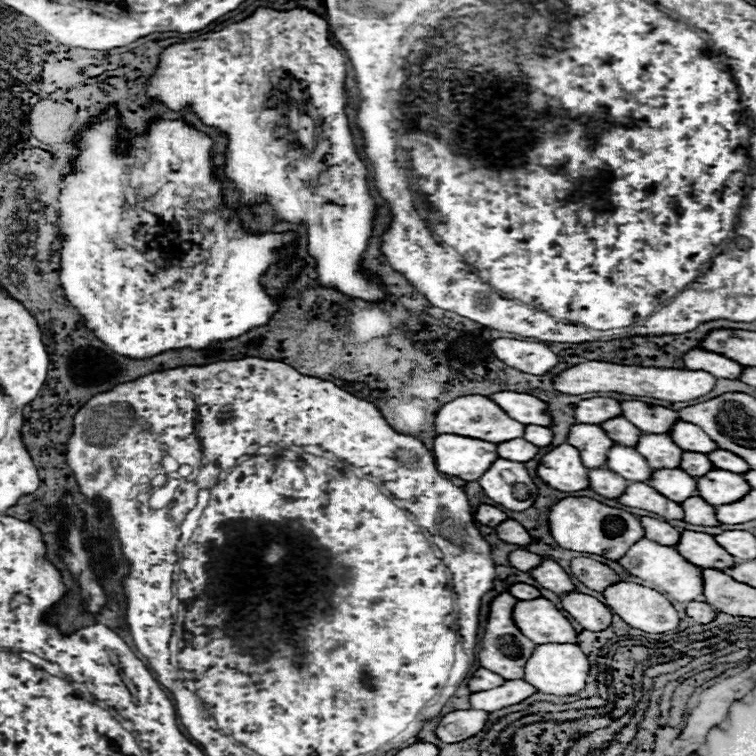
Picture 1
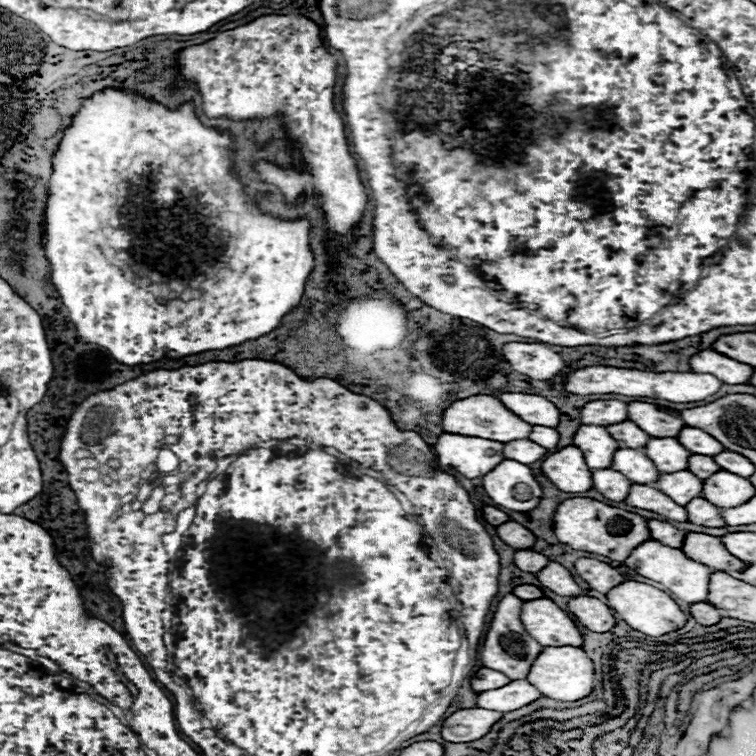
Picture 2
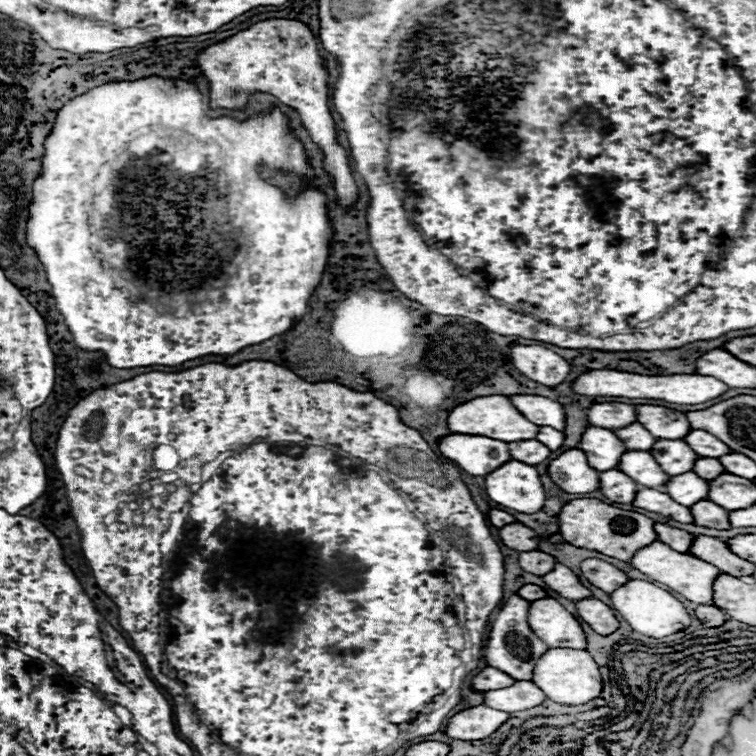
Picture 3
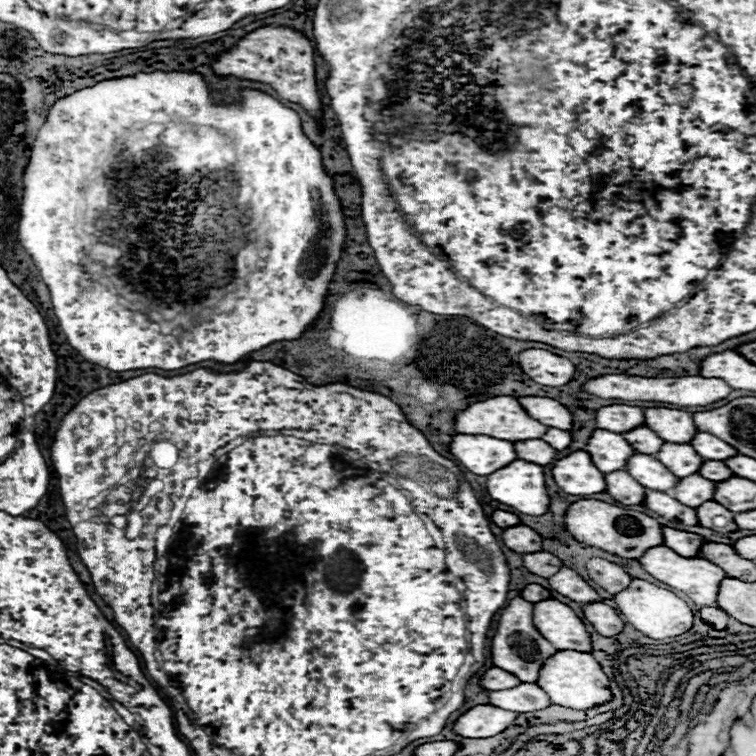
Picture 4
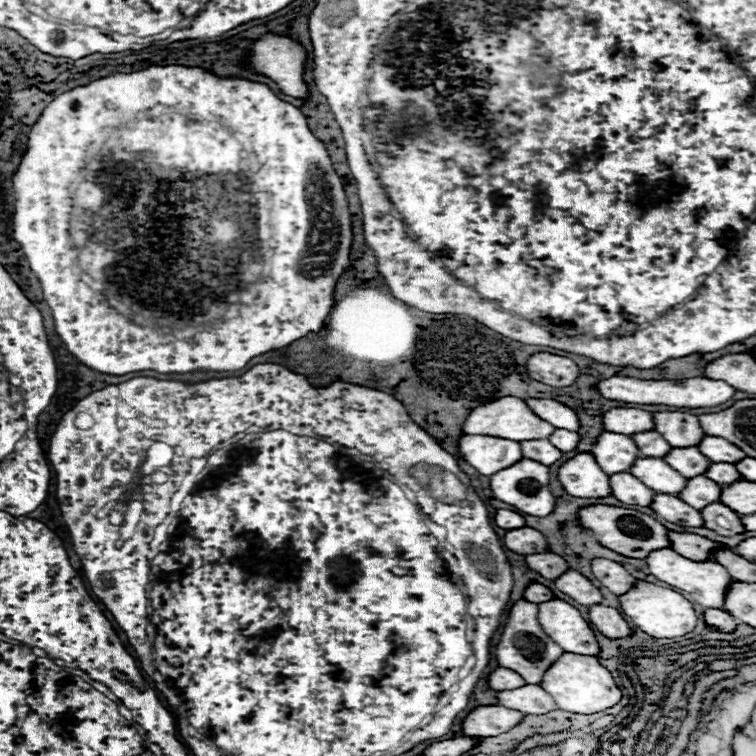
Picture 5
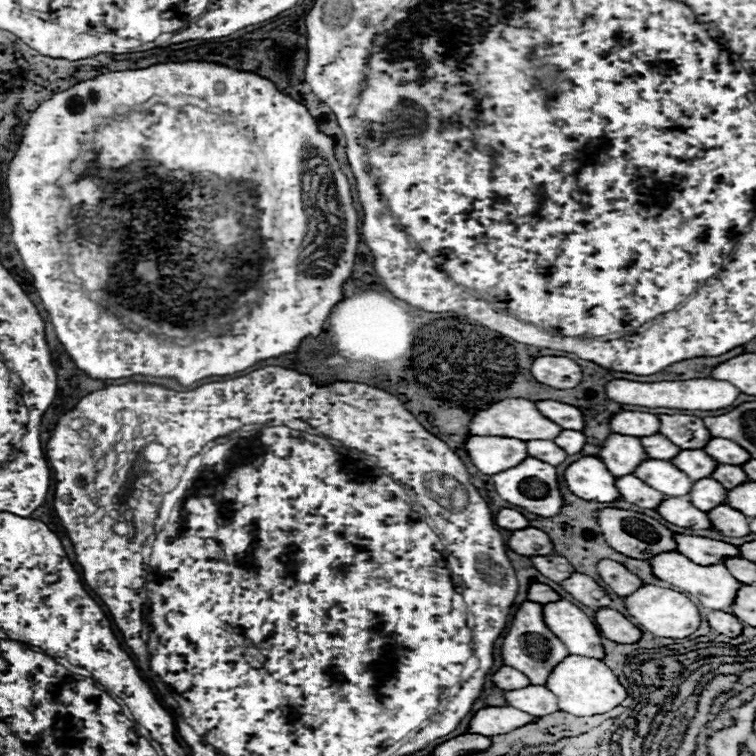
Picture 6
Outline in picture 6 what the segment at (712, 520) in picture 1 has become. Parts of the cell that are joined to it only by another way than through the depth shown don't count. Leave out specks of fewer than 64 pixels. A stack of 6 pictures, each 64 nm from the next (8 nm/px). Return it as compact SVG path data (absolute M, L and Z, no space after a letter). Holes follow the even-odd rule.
M718 506L718 510L710 510L708 518L712 520L712 526L716 530L720 530L726 536L732 538L740 538L750 534L750 526L748 526L748 518L742 516L738 510L726 506Z

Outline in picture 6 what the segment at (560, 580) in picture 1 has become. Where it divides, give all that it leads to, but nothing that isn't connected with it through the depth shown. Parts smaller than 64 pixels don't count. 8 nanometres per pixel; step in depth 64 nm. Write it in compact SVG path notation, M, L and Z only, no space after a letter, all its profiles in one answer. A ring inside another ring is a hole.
M572 574L572 578L568 578L566 582L562 582L562 588L572 594L578 602L582 602L584 606L590 606L594 610L598 608L608 608L612 604L612 598L606 594L606 590L602 586L598 586L598 582L586 574Z

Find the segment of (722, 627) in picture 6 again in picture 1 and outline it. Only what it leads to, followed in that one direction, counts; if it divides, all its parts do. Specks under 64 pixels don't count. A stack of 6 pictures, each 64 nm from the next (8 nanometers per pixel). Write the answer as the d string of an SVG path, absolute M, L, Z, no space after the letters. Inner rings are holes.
M690 602L686 606L686 614L698 624L708 624L716 618L716 610L712 606L708 606L706 602Z

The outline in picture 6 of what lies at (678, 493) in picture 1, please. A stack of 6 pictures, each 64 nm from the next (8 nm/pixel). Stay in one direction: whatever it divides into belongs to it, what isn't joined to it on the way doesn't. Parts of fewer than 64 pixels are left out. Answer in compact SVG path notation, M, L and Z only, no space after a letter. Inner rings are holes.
M702 478L702 482L694 482L690 492L692 494L688 494L688 500L704 512L710 512L720 504L726 504L728 496L728 490L714 478Z

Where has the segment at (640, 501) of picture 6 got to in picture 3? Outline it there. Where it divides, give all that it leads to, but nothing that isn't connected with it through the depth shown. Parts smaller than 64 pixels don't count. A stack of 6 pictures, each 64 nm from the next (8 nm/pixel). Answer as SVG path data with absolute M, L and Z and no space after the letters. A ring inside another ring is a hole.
M608 470L608 472L600 474L600 490L612 502L632 504L638 488L640 486L620 470Z

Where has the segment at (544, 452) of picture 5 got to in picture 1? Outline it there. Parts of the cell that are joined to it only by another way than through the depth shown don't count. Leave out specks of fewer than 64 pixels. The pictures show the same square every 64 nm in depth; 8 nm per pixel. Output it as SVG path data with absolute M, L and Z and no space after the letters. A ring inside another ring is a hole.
M518 438L518 442L502 442L498 444L498 456L514 462L528 462L540 452L538 446L526 442L524 438Z

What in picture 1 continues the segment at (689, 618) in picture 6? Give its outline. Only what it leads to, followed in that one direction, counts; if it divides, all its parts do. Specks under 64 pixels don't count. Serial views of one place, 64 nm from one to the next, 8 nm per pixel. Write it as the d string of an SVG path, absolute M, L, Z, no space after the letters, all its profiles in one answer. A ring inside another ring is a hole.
M618 582L614 586L610 586L608 590L604 590L604 598L606 598L606 606L618 614L628 626L636 628L636 630L644 630L650 634L662 634L668 630L674 630L680 624L680 616L676 612L676 608L666 600L664 594L660 594L654 588L646 588L642 584L634 584L634 582Z

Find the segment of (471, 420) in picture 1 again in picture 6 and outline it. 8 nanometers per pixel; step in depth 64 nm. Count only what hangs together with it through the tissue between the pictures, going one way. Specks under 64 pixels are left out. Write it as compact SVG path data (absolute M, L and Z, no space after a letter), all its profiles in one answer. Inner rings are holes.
M508 398L490 406L490 410L480 410L472 418L472 424L470 424L470 434L474 436L504 436L504 438L518 438L526 442L528 440L554 440L560 432L562 428L558 424L544 418L540 410L536 408L536 404L524 398Z

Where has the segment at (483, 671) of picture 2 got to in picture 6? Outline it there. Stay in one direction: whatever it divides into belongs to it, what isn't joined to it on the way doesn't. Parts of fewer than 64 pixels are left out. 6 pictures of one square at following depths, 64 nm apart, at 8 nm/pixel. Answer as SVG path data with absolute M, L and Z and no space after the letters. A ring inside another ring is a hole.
M502 666L494 676L492 676L494 684L500 690L518 690L524 686L530 686L530 680L526 678L526 674L520 674L516 668L510 666Z

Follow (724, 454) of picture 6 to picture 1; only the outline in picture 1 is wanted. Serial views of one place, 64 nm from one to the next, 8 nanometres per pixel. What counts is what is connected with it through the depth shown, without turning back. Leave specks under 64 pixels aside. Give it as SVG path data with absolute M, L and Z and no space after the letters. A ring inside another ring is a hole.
M678 422L678 426L674 426L674 430L670 432L670 438L686 452L700 452L700 454L710 454L714 450L718 450L716 442L702 430L698 430L698 426L690 426L688 422Z

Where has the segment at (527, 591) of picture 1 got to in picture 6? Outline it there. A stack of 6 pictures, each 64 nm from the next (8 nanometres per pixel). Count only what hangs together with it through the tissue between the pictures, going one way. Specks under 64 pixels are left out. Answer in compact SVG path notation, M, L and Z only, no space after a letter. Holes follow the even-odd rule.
M532 584L528 590L528 600L530 602L538 602L538 604L548 604L548 602L556 602L560 600L560 594L554 592L550 586L546 584Z

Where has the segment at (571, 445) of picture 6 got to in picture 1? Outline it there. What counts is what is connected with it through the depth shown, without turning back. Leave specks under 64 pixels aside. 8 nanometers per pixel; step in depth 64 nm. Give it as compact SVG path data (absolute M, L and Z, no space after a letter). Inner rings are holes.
M526 426L524 438L526 438L528 442L544 448L544 446L550 446L550 444L552 444L554 434L552 434L552 430L546 428L546 426Z

